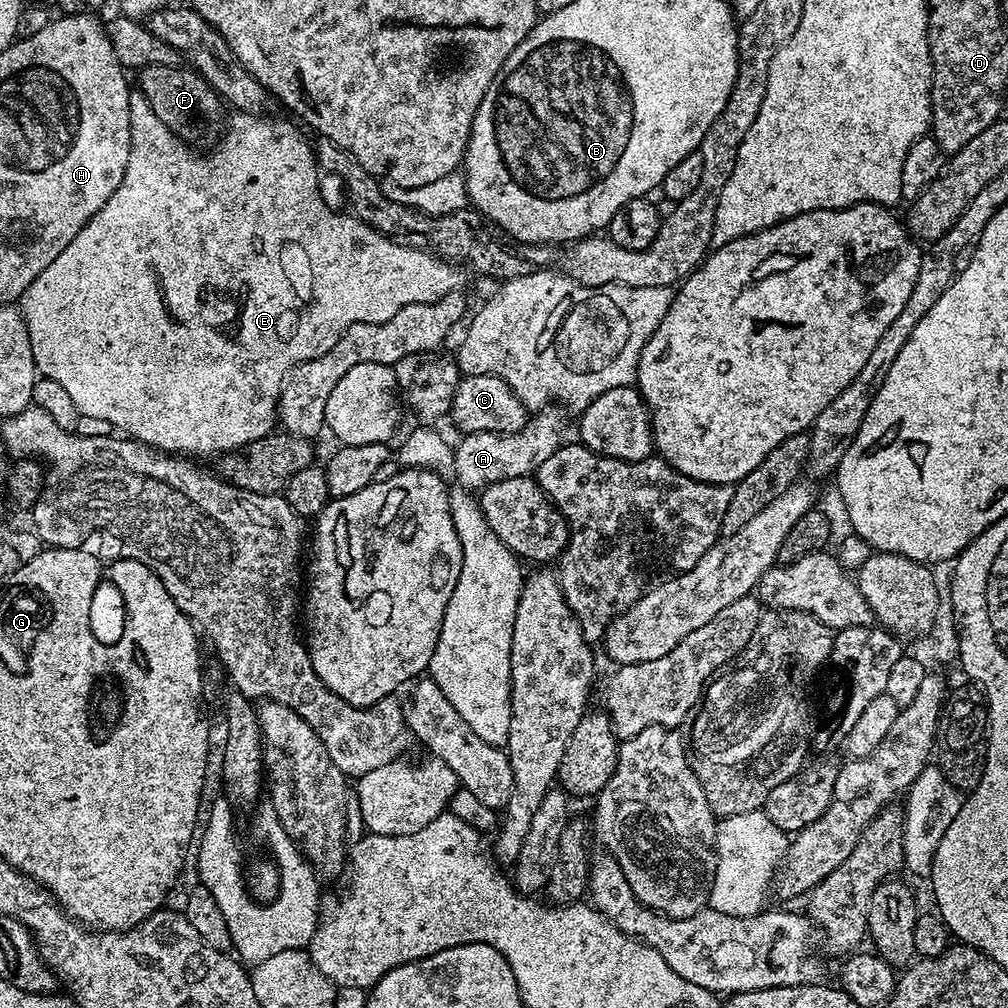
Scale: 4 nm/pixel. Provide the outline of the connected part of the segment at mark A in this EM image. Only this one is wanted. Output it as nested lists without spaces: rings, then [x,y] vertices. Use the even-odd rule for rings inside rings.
[[[540,410],[529,419],[528,425],[520,432],[469,432],[463,437],[464,440],[454,448],[456,457],[456,466],[454,469],[455,483],[465,490],[481,490],[490,486],[494,482],[501,482],[502,479],[518,478],[519,476],[527,476],[535,473],[538,466],[542,466],[542,462],[546,462],[546,458],[550,458],[550,454],[554,454],[554,450],[558,450],[562,443],[560,431],[563,430],[564,424],[560,421],[560,416],[553,410]]]

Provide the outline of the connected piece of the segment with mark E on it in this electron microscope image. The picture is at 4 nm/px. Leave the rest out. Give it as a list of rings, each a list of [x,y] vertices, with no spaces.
[[[139,90],[130,91],[130,162],[126,162],[126,174],[122,174],[122,182],[118,186],[118,190],[114,190],[114,194],[110,194],[106,206],[102,206],[102,210],[98,210],[98,214],[94,214],[94,218],[90,218],[90,222],[86,222],[86,226],[82,226],[82,230],[78,230],[78,234],[72,239],[70,246],[66,246],[66,250],[62,250],[62,254],[58,254],[58,258],[54,258],[54,262],[50,262],[50,266],[46,266],[46,270],[42,270],[42,274],[38,274],[38,278],[34,278],[34,282],[30,282],[30,286],[18,301],[18,307],[20,312],[23,313],[24,321],[28,326],[37,373],[43,379],[59,382],[60,385],[65,387],[66,394],[70,394],[70,398],[74,398],[74,406],[80,411],[81,417],[88,419],[89,416],[92,420],[105,420],[106,423],[113,424],[116,428],[121,428],[121,430],[116,430],[127,434],[131,439],[138,440],[141,444],[149,444],[151,448],[159,448],[161,451],[176,451],[180,454],[189,454],[194,458],[200,458],[196,456],[216,455],[216,457],[219,457],[223,453],[234,452],[237,448],[244,448],[250,442],[269,435],[277,427],[278,401],[280,391],[284,389],[284,377],[302,362],[313,360],[322,354],[326,354],[326,350],[330,350],[330,346],[334,346],[334,342],[338,342],[338,338],[347,328],[354,326],[358,322],[386,322],[386,318],[394,318],[394,314],[398,314],[398,310],[402,310],[402,306],[438,302],[438,298],[455,292],[461,287],[461,269],[453,264],[451,260],[446,260],[444,257],[435,254],[429,254],[423,247],[411,246],[406,242],[397,242],[393,237],[385,236],[377,228],[372,228],[369,224],[363,224],[362,221],[356,219],[355,215],[348,214],[348,216],[343,216],[342,213],[328,208],[327,202],[320,197],[319,178],[321,179],[321,177],[318,175],[318,165],[313,145],[311,143],[307,144],[296,133],[295,126],[297,127],[297,125],[291,119],[288,119],[289,121],[275,120],[274,117],[268,115],[236,112],[233,115],[233,120],[231,117],[230,127],[225,131],[215,151],[211,154],[201,154],[185,144],[184,141],[179,140],[164,125],[162,118],[158,118],[158,114],[154,114],[154,110],[150,110],[150,102]]]

